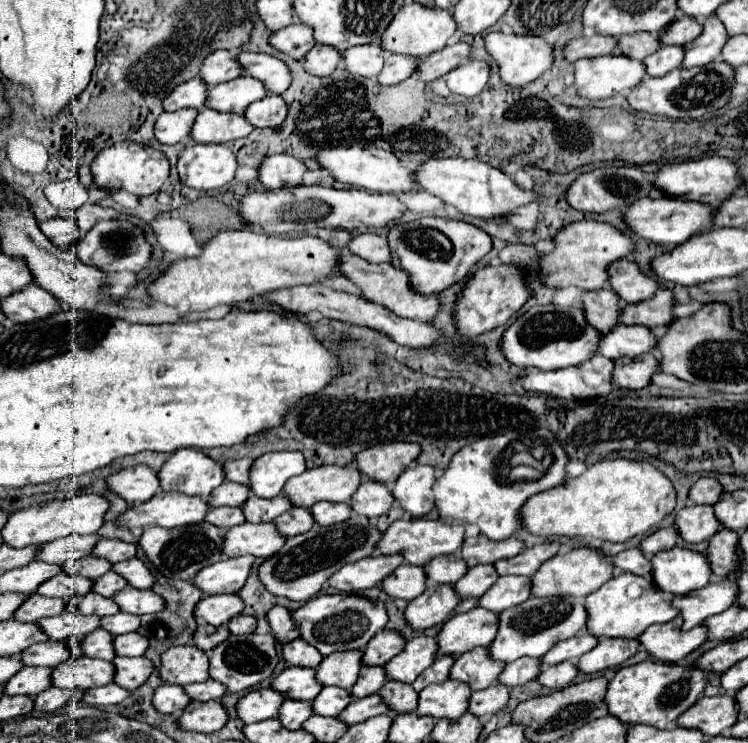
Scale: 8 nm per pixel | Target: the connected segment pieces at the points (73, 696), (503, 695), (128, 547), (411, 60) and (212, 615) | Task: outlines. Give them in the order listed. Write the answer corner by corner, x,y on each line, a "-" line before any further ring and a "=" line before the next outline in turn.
50,687
50,689
42,691
40,695
36,695
36,699
34,699
34,709
52,713
52,711
56,711
56,709
60,709
60,707
66,707
66,705
72,703
72,701
82,699
84,693
86,693
86,691
82,691
82,689
80,689
80,691
64,691
64,689
60,689
60,687
=
494,683
488,689
482,689
482,691
472,693
468,711
474,713
474,715
478,715
478,717
494,715
496,711
500,711
500,709
506,707
508,699
510,699
510,687
500,685
500,683
=
100,539
98,547
96,547
96,551
92,551
92,555
104,557
110,563
118,563
118,561
136,557
136,545
120,541
120,539
=
388,53
386,61
384,61
384,69
382,73
376,77
378,83
382,85
396,85
402,83
404,79
412,77
420,65
422,57
412,57
412,55
396,55
396,53
=
208,595
198,605
194,615
210,625
226,625
232,617
244,611
244,601
240,595

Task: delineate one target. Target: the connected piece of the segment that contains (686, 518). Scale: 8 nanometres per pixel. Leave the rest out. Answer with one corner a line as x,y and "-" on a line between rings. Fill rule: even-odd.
688,505
676,515
676,529
686,543
702,543
720,527
712,505

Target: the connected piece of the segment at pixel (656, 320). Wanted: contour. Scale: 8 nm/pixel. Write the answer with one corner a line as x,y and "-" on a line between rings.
658,289
654,297
626,305
620,311
620,323
644,325
648,329
662,327
672,321
672,291

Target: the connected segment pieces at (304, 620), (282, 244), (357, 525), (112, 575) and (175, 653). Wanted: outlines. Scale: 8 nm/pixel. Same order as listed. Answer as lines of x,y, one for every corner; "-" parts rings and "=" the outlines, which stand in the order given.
318,595
310,599
304,607
292,613
294,621
300,625
302,639
316,647
324,657
336,651
348,651
348,649
364,649
368,641
386,627
388,613
382,601
372,601
358,595
=
248,229
222,231
202,245
200,255
174,261
148,287
148,295
170,307
178,307
178,303
186,299
190,303
190,311
208,311
216,305
234,305
268,291
310,285
328,275
338,275
334,269
336,259
338,249
316,237
282,239
278,235
254,233
=
352,515
348,521
336,523
332,527
314,525
312,531
290,537
274,557
266,559
260,565
260,579
264,581
266,589
278,597
308,601
310,597
322,591
322,585
328,583
332,573
336,573
340,567
370,557
380,537
382,531
378,531
378,527
374,527
362,515
=
108,571
100,579
96,579
94,591
100,593
100,595
104,595
104,597
114,597
124,587
128,587
128,581
122,575
118,575
116,571
=
194,645
170,647
162,653
160,677
164,683
172,685
190,685
210,679
208,673
208,655

